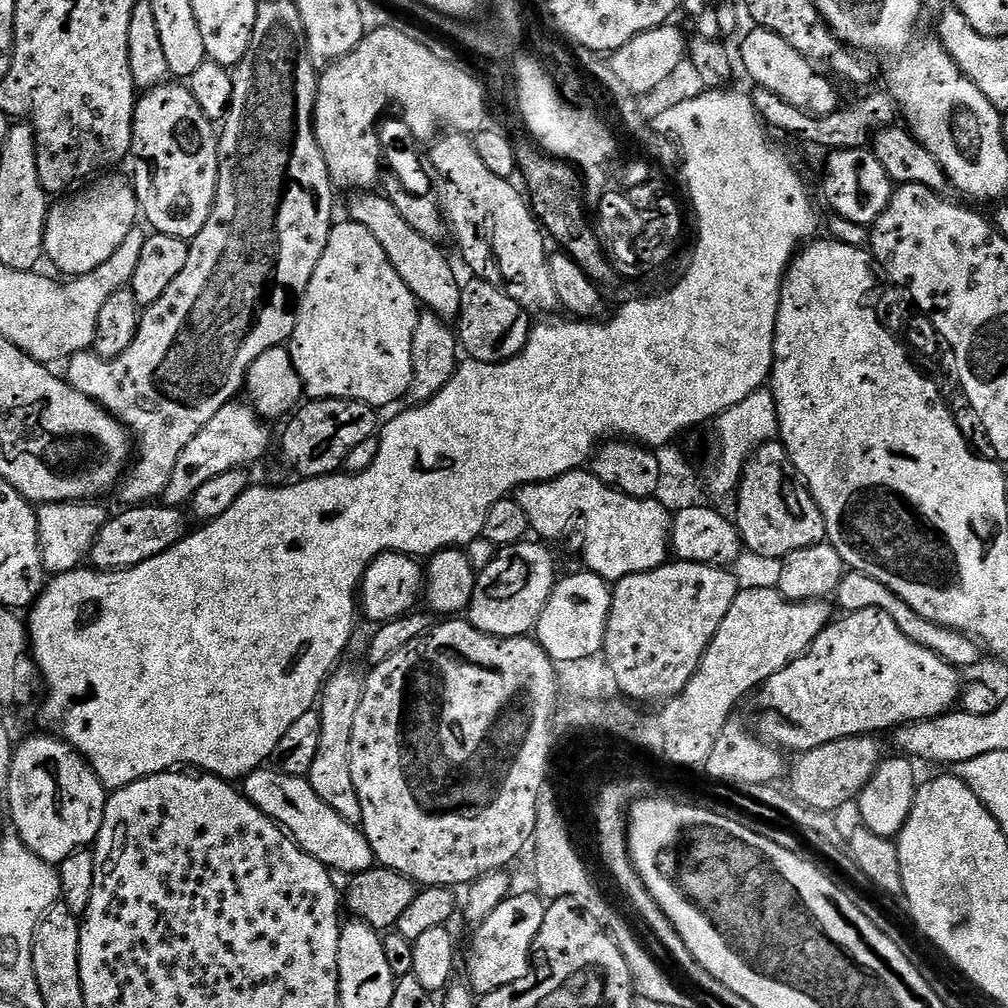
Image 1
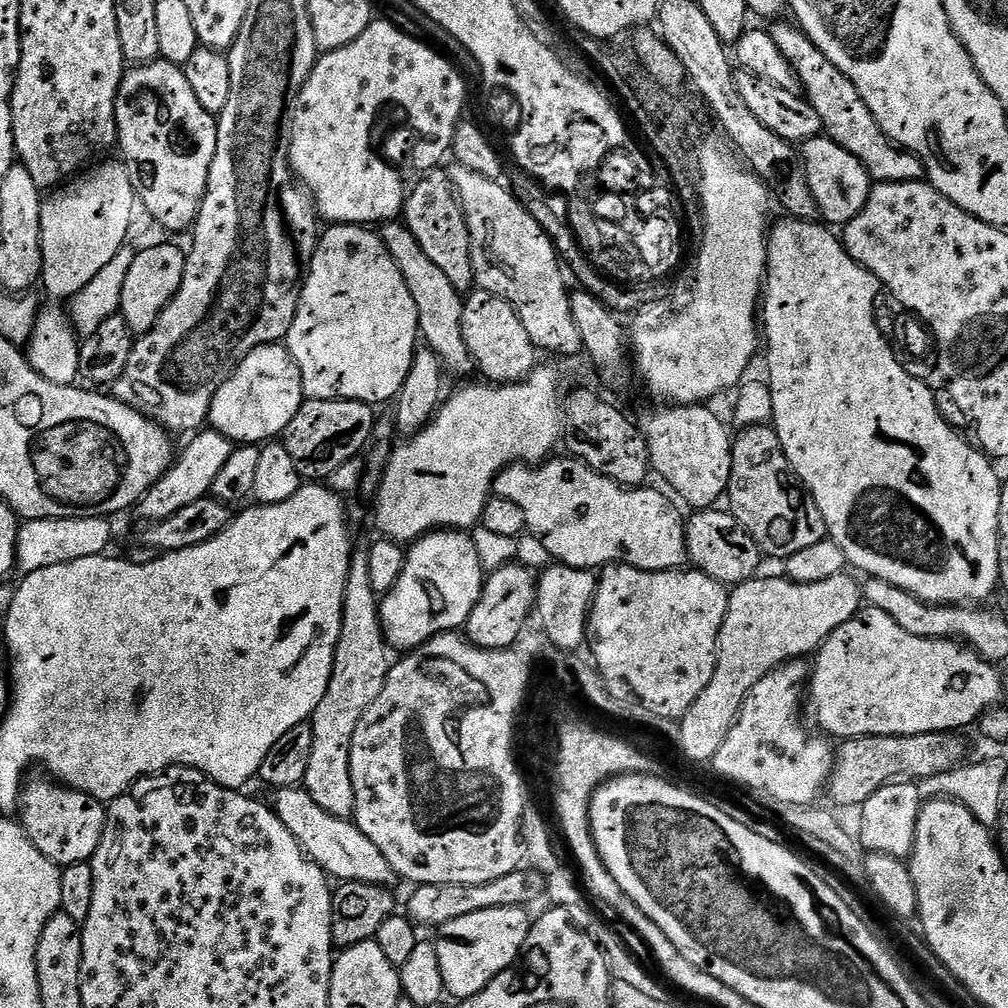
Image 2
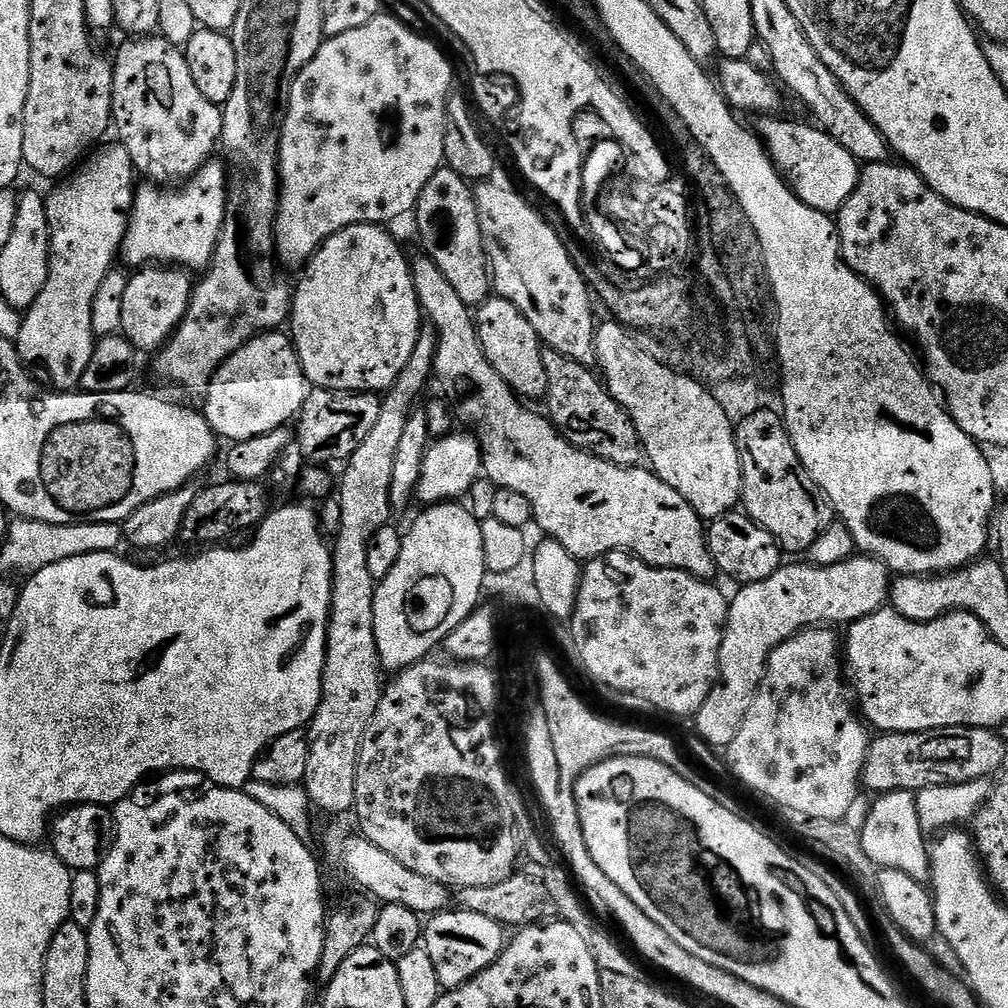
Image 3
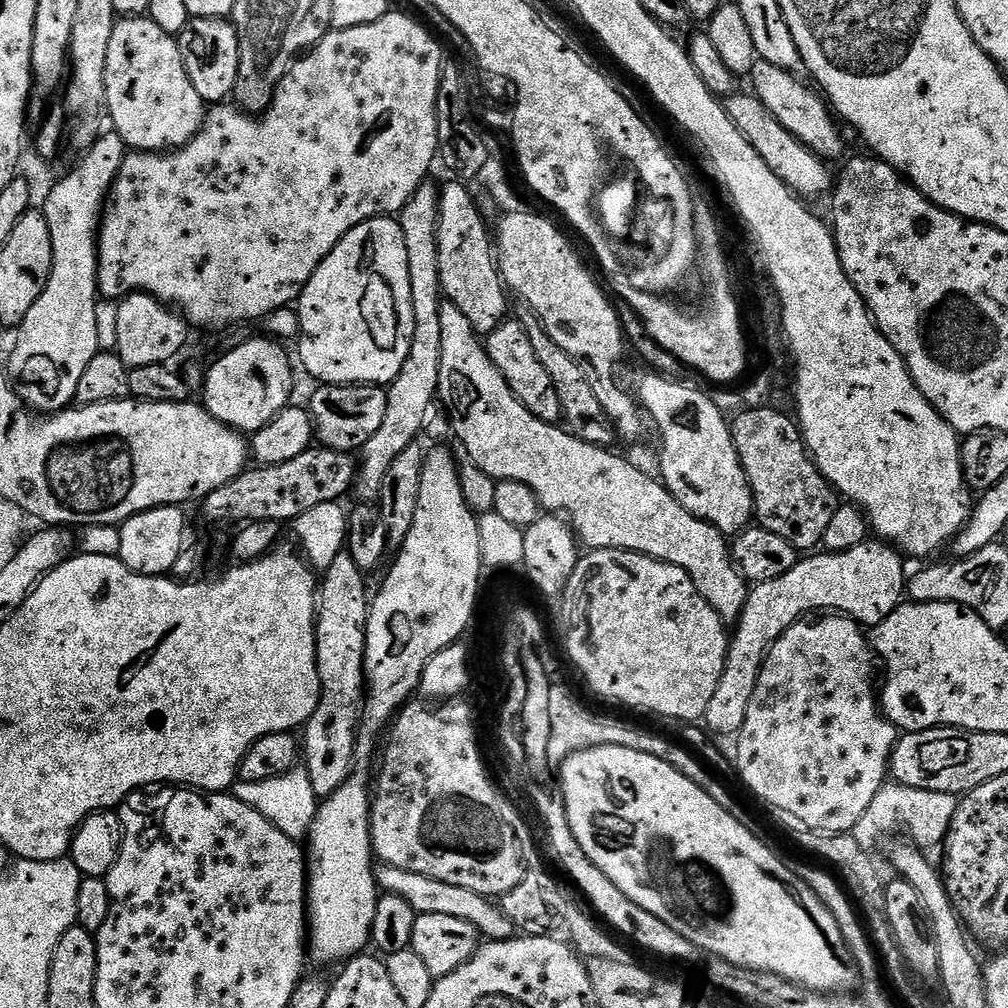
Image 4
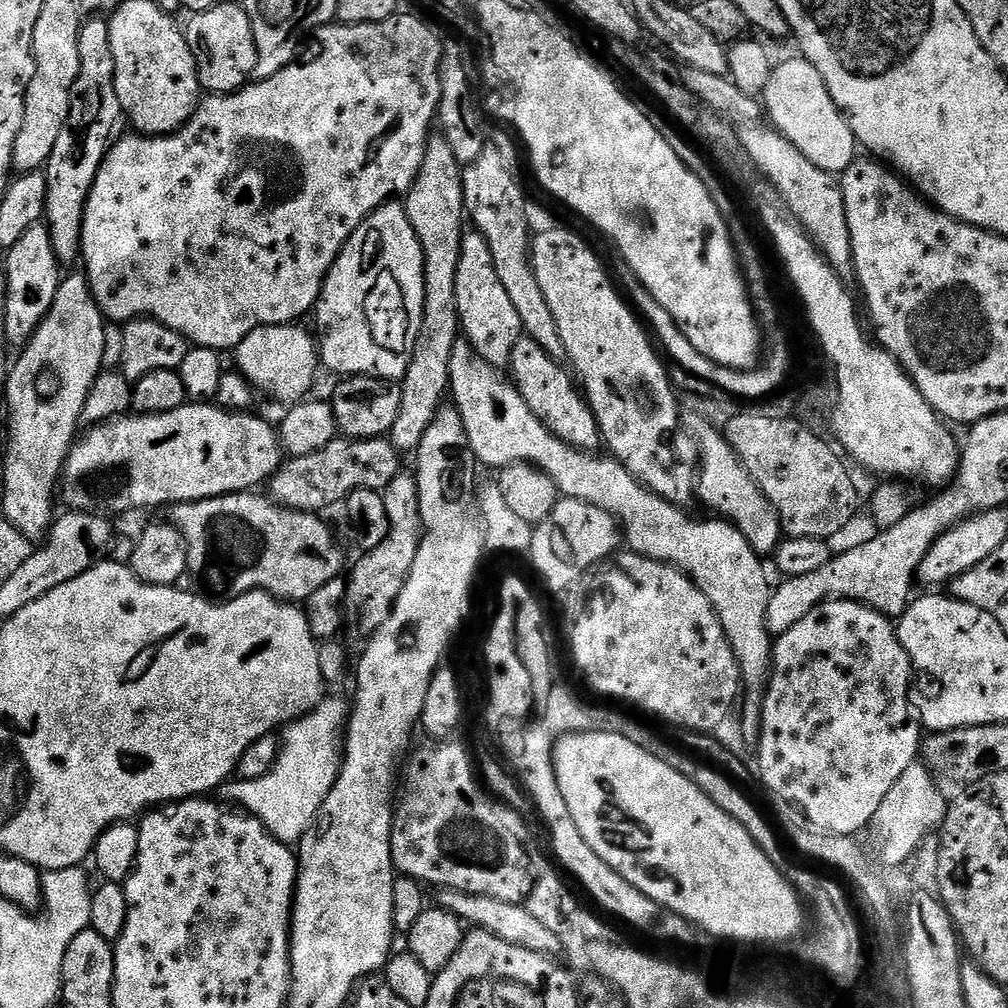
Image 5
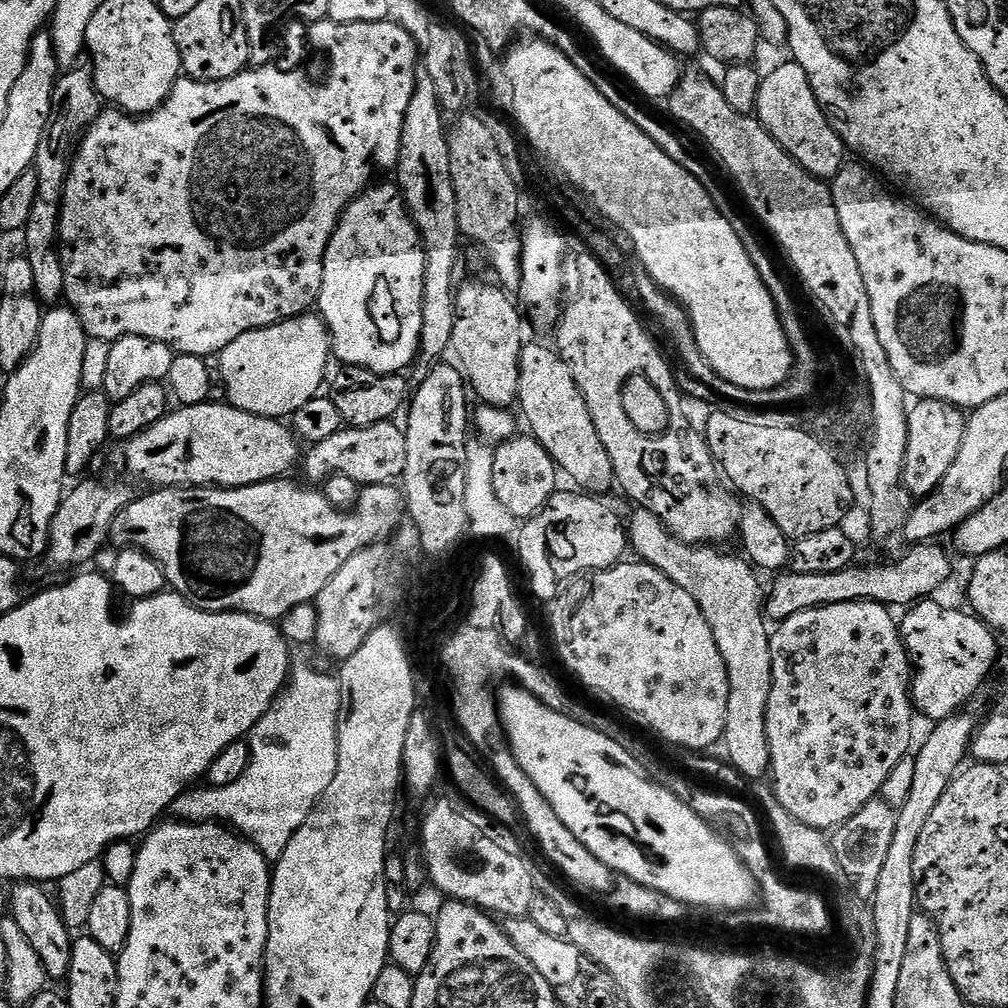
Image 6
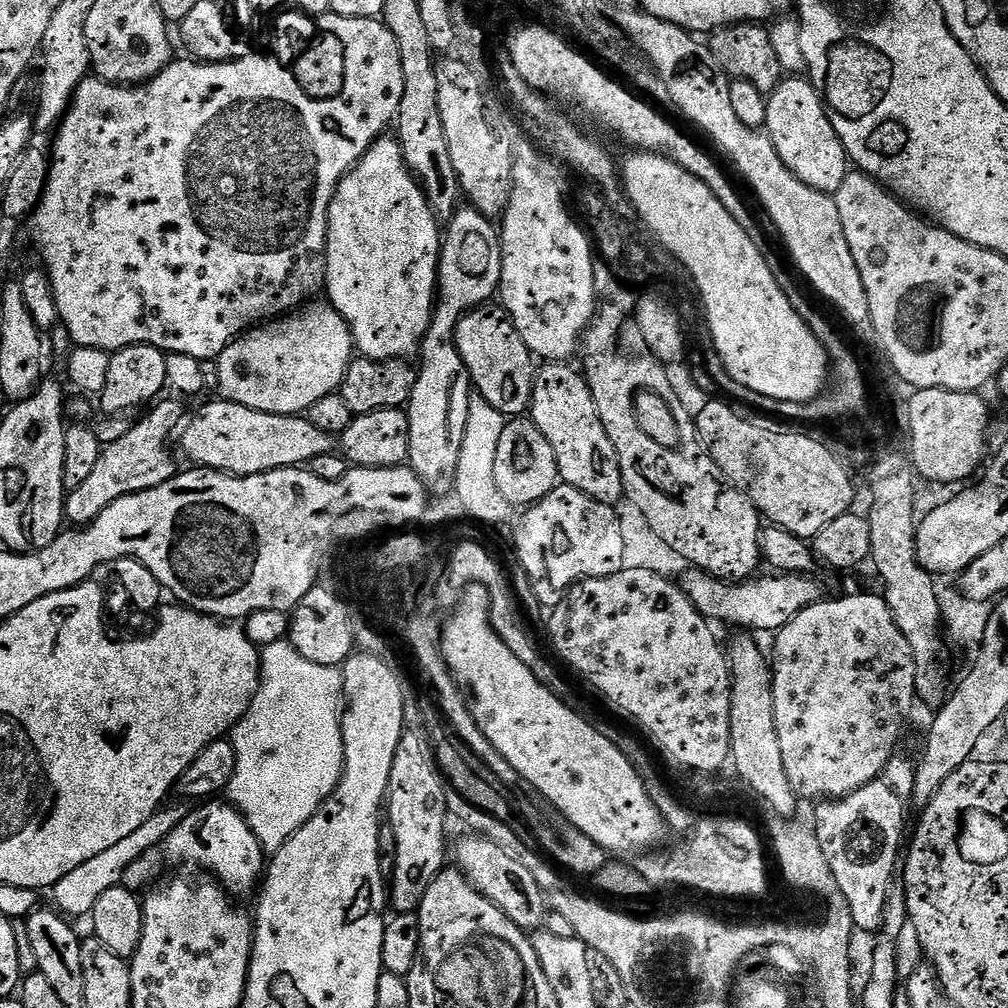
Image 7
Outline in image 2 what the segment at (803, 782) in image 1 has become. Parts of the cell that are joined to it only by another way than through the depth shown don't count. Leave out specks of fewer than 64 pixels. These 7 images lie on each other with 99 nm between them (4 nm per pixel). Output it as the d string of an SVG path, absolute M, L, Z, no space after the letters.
M931 732L921 736L859 736L856 740L843 741L835 749L832 776L828 779L827 799L836 806L858 806L882 786L897 782L919 782L935 776L947 776L965 763L964 744L959 735L951 732Z

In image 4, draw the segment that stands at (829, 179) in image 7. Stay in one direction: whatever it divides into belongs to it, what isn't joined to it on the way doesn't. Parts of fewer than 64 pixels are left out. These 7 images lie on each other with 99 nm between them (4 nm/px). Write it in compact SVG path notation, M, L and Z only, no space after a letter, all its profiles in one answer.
M757 59L752 67L750 79L752 79L751 91L760 99L762 106L766 106L766 110L770 110L770 114L774 114L774 118L778 118L778 122L782 122L782 126L786 126L786 130L790 130L790 134L794 134L794 138L801 140L815 156L825 162L833 162L832 160L838 159L843 154L844 140L836 129L837 121L829 105L819 95L816 97L800 81L799 75L782 70L778 66L770 66L770 62L765 60Z

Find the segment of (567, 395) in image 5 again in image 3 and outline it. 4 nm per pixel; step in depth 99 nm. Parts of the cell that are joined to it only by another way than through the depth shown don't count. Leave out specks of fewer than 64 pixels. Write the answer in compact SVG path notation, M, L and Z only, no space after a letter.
M489 298L475 309L476 332L480 335L480 345L494 370L512 387L517 397L525 401L536 400L547 393L546 366L542 366L544 348L540 335L526 322L522 310L514 307L509 300Z

